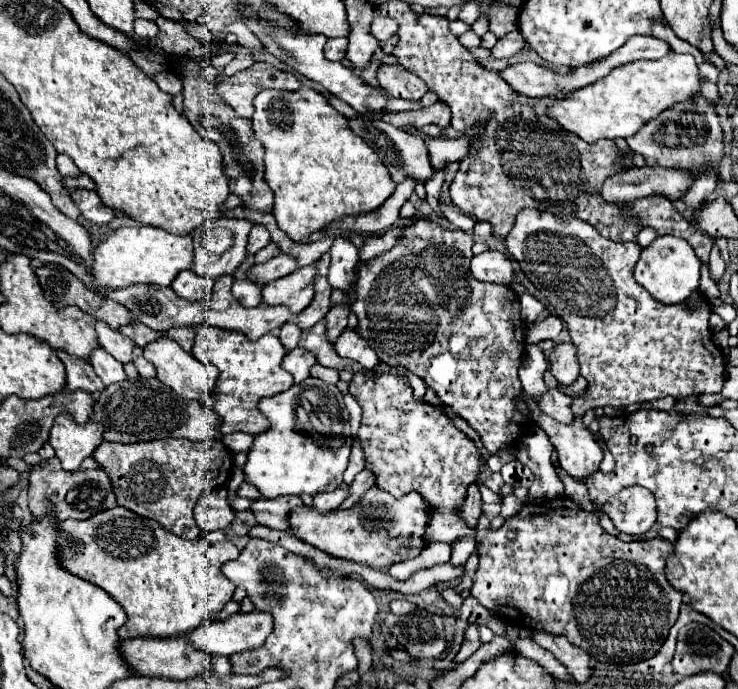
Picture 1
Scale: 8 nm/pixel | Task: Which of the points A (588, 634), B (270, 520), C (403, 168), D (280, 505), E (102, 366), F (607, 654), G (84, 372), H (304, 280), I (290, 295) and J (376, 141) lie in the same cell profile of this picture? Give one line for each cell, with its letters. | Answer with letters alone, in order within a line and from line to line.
A F
B D
C J
E
G
H I

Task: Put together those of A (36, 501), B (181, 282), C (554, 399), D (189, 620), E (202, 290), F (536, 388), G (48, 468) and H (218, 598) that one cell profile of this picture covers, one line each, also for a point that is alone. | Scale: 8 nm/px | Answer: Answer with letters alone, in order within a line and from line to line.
A G
B E
C
D H
F

